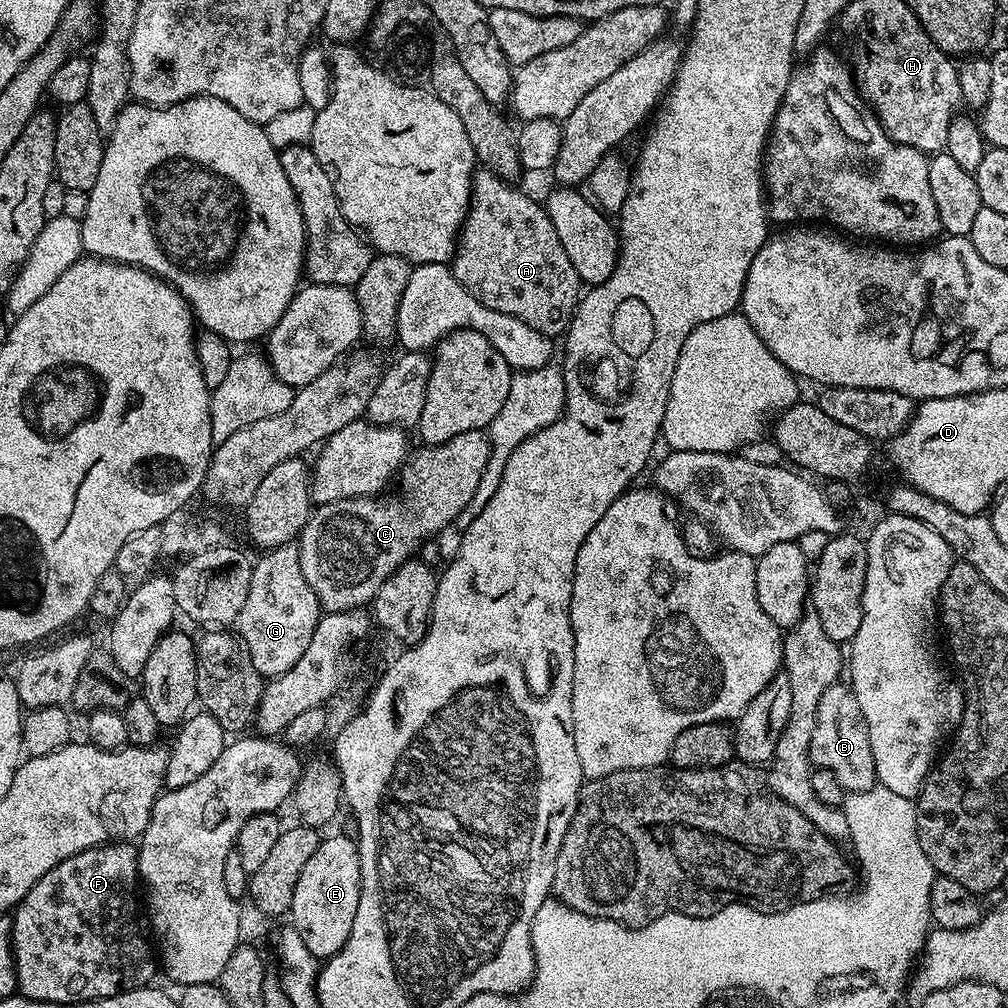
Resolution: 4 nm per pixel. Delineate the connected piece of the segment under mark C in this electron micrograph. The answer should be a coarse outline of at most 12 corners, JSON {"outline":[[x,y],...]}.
{"outline":[[466,430],[413,451],[400,496],[309,515],[300,565],[325,613],[457,523],[492,453]]}

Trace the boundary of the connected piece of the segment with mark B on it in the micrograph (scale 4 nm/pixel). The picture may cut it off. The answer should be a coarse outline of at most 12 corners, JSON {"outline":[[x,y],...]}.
{"outline":[[847,683],[818,702],[815,767],[845,793],[877,787],[866,718]]}

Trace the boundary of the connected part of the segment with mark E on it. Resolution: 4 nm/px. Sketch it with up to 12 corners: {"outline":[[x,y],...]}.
{"outline":[[321,839],[294,886],[291,927],[317,958],[354,930],[360,845]]}

